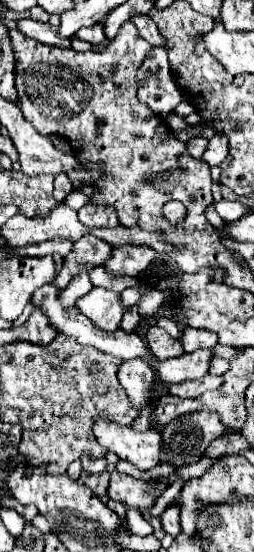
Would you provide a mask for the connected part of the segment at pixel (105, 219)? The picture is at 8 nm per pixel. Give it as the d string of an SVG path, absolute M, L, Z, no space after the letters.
M87 203L85 207L79 209L79 221L85 227L109 227L109 229L117 229L119 221L117 221L117 213L109 207L97 207Z

